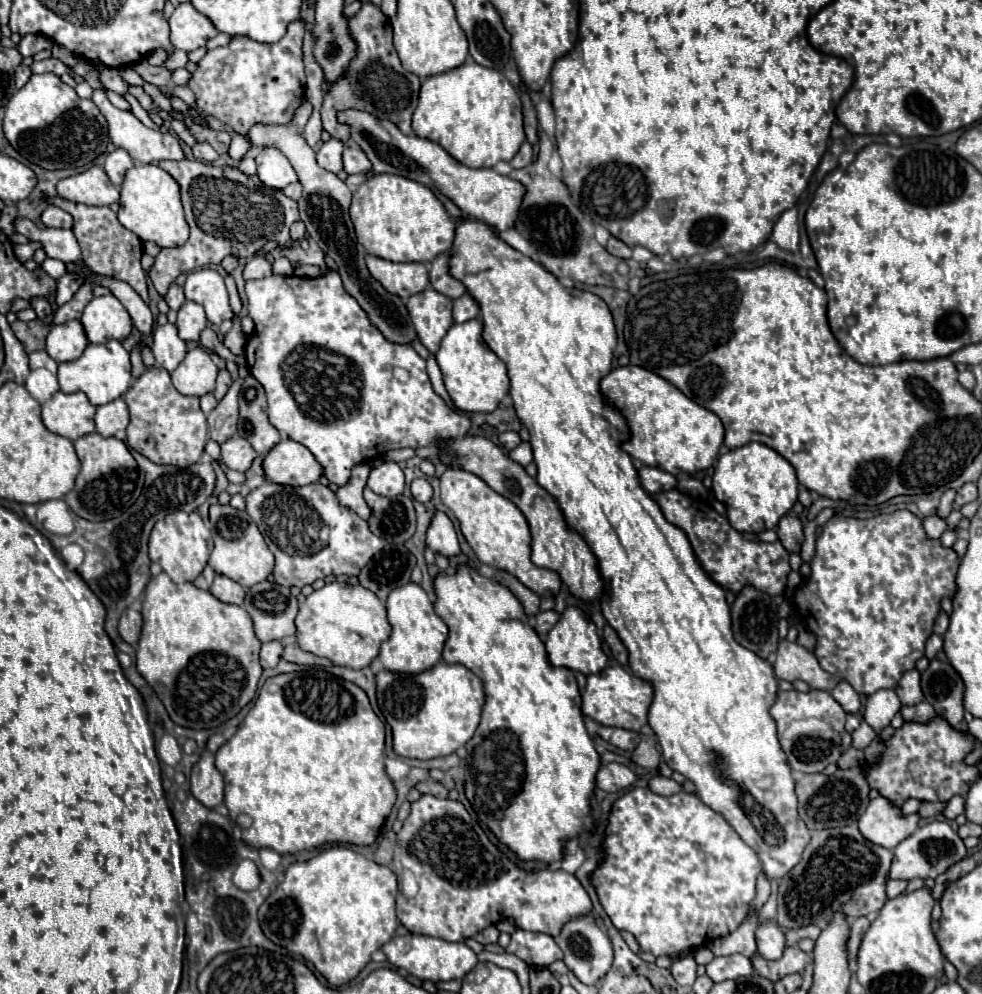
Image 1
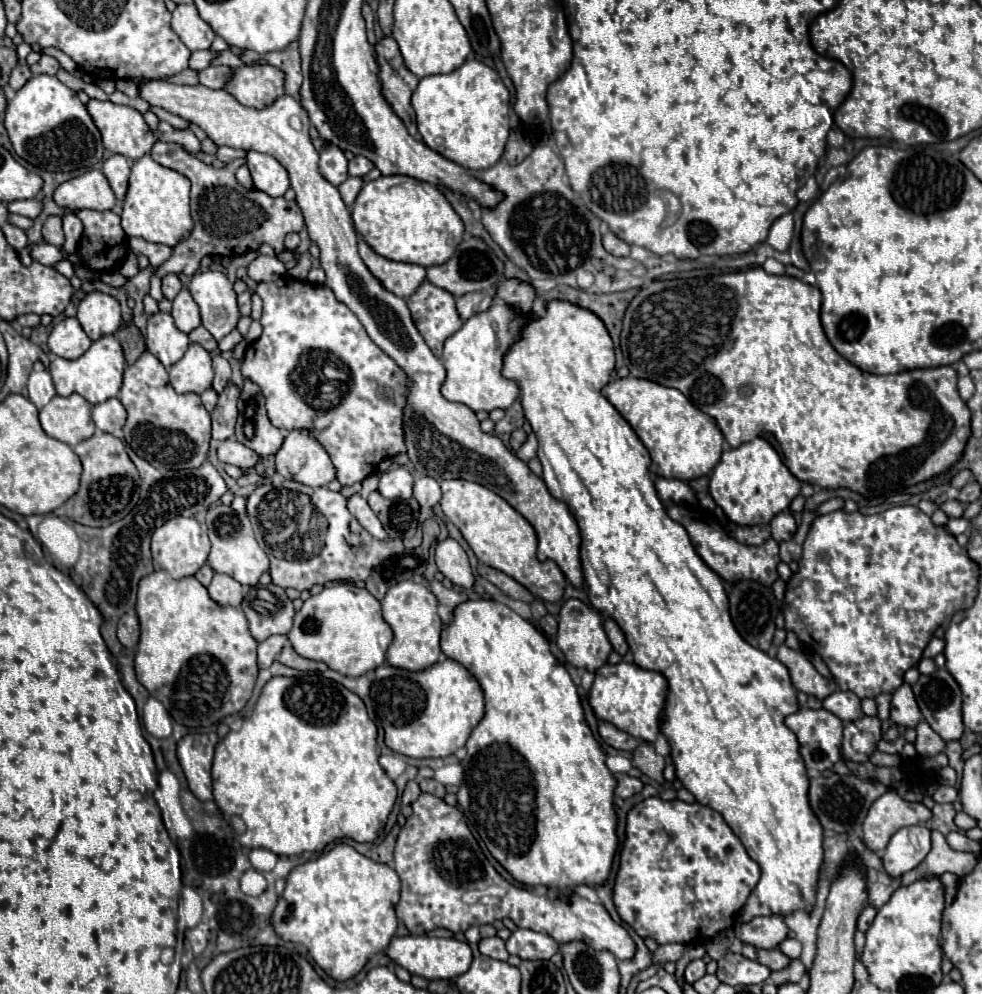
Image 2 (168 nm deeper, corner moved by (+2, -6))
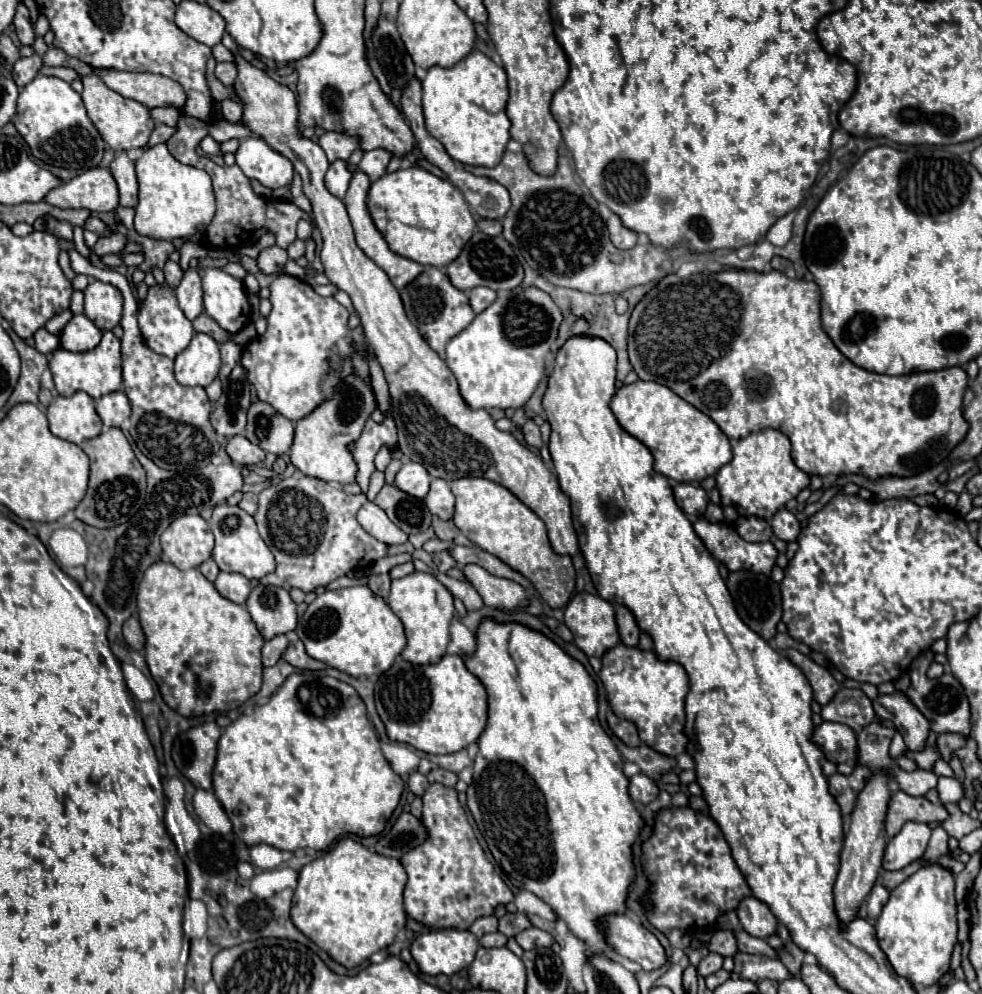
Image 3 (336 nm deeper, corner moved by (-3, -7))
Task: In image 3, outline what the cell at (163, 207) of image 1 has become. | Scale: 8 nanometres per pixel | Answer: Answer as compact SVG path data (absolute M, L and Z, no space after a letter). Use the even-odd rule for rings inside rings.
M163 143L147 147L135 163L139 179L139 203L135 207L135 231L151 239L189 239L201 233L215 215L211 177L195 167L179 163Z

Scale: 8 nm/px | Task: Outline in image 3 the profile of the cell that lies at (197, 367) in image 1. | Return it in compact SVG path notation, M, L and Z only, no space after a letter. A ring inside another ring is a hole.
M197 333L189 347L175 357L175 377L187 387L207 387L217 377L219 367L219 345L205 333Z

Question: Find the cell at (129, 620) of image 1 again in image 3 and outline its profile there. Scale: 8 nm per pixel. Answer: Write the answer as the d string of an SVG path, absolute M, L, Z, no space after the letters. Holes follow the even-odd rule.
M129 617L125 621L125 625L123 625L123 637L125 637L125 641L127 641L127 645L131 649L135 649L139 653L145 649L145 635L141 631L141 625L139 625L137 617Z

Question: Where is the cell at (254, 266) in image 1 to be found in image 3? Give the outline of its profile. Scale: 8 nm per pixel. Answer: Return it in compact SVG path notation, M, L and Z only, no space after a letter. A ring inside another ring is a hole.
M273 245L273 247L267 247L261 251L261 255L257 257L257 265L265 275L275 275L275 273L283 273L287 259L289 259L287 251Z

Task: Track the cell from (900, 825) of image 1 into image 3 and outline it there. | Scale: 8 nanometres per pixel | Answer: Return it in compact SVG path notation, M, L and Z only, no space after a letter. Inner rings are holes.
M897 791L889 799L889 809L887 809L887 819L885 819L885 833L887 839L895 837L899 829L907 821L919 821L919 823L943 823L949 817L947 809L939 803L933 805L925 797L911 797L903 791Z

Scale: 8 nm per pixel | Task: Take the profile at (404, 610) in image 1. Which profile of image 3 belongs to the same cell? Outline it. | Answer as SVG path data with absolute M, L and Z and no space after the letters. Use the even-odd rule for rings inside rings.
M415 571L413 575L395 579L391 583L391 595L389 595L387 605L401 619L401 623L405 627L407 645L405 645L401 657L415 665L437 663L445 655L445 649L449 643L449 623L451 623L453 611L455 611L453 595L433 575Z

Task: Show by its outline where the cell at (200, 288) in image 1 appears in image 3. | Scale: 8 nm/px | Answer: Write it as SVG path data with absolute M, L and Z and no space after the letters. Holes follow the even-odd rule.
M205 269L203 273L203 301L205 313L229 333L241 331L251 313L251 305L241 281L223 269Z

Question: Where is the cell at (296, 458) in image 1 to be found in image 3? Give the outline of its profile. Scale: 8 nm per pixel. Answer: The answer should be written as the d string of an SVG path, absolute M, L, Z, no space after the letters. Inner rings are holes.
M357 373L345 377L331 401L321 403L311 415L295 423L295 439L289 451L291 463L303 475L323 479L327 483L337 483L337 485L353 483L357 465L351 453L347 451L347 443L359 437L373 407L375 407L373 391L361 381L361 377Z

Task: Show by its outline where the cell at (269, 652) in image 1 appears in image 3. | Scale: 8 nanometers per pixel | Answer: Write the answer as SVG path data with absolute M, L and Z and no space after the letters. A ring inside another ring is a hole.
M277 635L269 641L265 641L265 645L263 645L263 667L273 667L281 659L285 649L287 649L287 637L285 635Z

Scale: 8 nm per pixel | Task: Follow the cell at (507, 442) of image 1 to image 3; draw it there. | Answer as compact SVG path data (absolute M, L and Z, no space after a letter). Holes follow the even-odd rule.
M529 419L525 425L523 425L523 437L525 437L525 443L529 445L529 447L541 447L543 443L541 443L541 433L539 433L539 427Z

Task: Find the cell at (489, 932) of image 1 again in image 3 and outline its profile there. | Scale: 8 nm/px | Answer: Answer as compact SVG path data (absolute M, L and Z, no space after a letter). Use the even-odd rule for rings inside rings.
M493 915L491 917L481 917L469 927L469 931L475 933L475 937L483 937L485 933L493 933L493 931L497 931L497 919Z

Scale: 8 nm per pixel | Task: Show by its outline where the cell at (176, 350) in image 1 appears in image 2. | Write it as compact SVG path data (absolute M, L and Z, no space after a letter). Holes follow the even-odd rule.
M156 312L146 322L146 346L166 368L178 362L190 346L188 334L180 332L168 312Z

